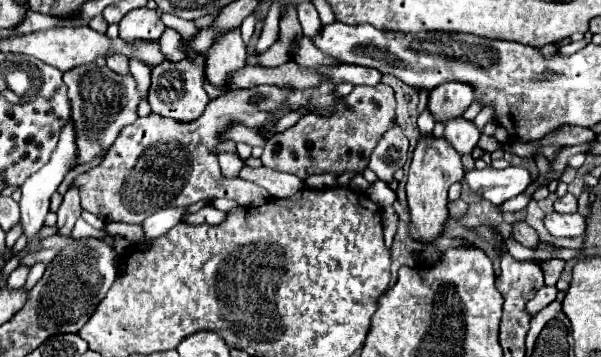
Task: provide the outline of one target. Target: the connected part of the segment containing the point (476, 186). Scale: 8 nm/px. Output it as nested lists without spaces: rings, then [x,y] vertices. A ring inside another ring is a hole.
[[[508,166],[504,170],[494,170],[494,168],[472,170],[466,172],[464,178],[474,192],[482,194],[486,200],[490,200],[496,206],[500,206],[508,198],[522,194],[532,184],[530,172],[520,166]]]

